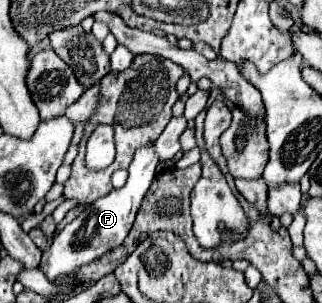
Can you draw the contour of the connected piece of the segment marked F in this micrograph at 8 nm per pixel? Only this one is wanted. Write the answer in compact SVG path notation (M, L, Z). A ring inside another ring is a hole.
M154 147L138 149L134 155L134 161L128 167L130 177L128 177L126 185L120 189L112 189L108 195L98 197L74 221L70 221L62 231L58 231L54 235L54 241L52 241L50 249L42 253L42 263L40 263L40 269L50 283L56 283L58 277L68 277L68 275L76 273L82 265L88 265L94 259L108 253L108 249L122 245L128 231L132 229L134 217L144 201L144 195L150 189L150 183L154 181L156 165L158 165L158 159L154 153ZM84 235L90 235L90 239L86 239Z

